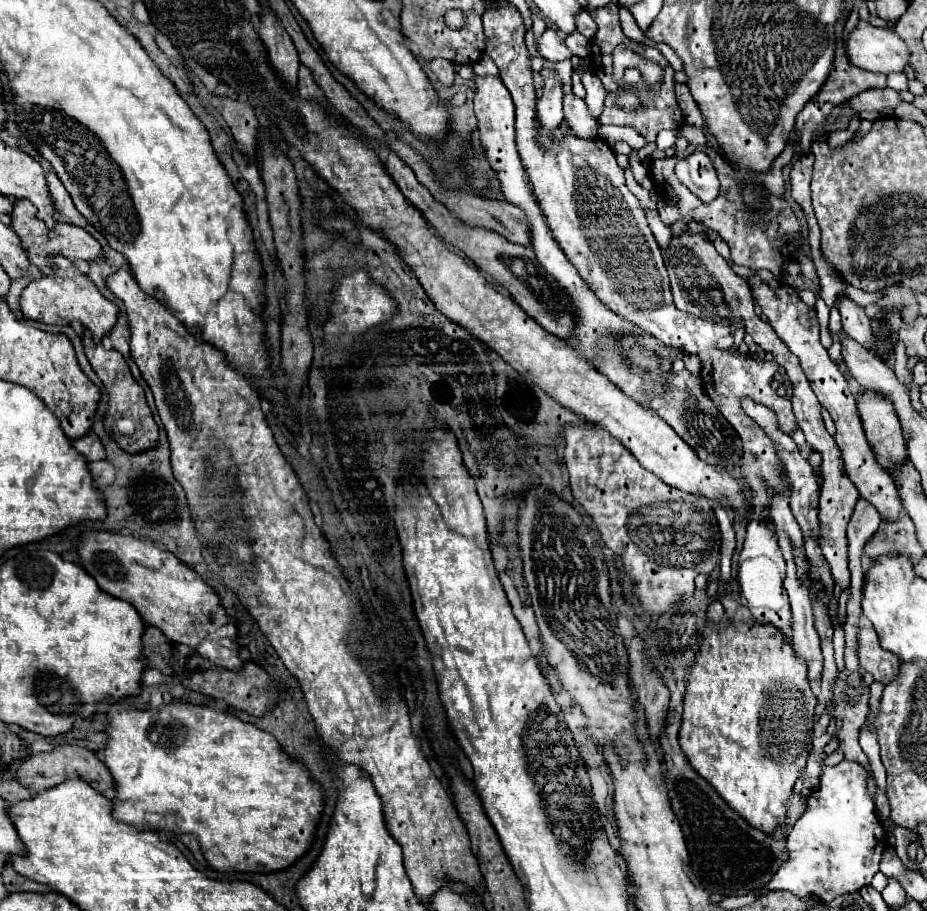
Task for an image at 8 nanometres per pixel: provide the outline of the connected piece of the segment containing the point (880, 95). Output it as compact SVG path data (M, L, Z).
M866 90L854 98L850 98L850 106L854 110L876 110L876 112L886 112L886 110L896 110L900 106L902 98L900 92L896 90Z

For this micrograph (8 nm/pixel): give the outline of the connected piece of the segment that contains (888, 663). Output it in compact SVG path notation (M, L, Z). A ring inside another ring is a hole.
M874 628L858 630L858 662L864 672L874 676L874 682L890 684L898 676L898 656L880 648Z

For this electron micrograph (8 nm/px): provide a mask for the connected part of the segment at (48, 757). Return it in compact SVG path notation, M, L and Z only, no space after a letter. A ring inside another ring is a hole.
M62 744L56 746L52 752L38 752L38 754L30 754L28 758L24 758L20 762L20 766L16 768L16 780L26 786L32 792L42 792L50 786L56 786L68 778L80 778L86 784L90 784L94 790L98 790L100 794L104 794L106 798L112 796L112 778L110 772L106 770L106 766L98 760L98 756L86 748L80 746L70 746L70 744Z

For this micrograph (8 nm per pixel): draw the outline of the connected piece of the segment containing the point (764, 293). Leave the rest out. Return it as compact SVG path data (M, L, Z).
M750 278L748 284L752 286L752 294L754 294L756 302L762 306L762 312L768 316L768 324L774 328L778 338L790 348L790 352L798 356L800 366L812 384L814 394L818 396L820 404L830 412L830 416L836 424L834 440L842 450L848 478L856 484L860 496L864 500L868 500L880 512L884 522L896 522L900 512L904 510L900 494L898 494L898 486L896 486L894 478L890 478L890 474L886 474L878 466L874 454L868 448L868 442L866 442L866 436L862 430L862 422L858 416L858 408L856 408L856 398L852 396L852 392L848 388L846 374L840 370L838 364L834 364L830 360L826 348L820 344L820 330L818 330L814 308L806 306L796 294L786 292L786 286L782 286L780 294L774 296L774 292L768 288L768 284L764 284L760 278Z

